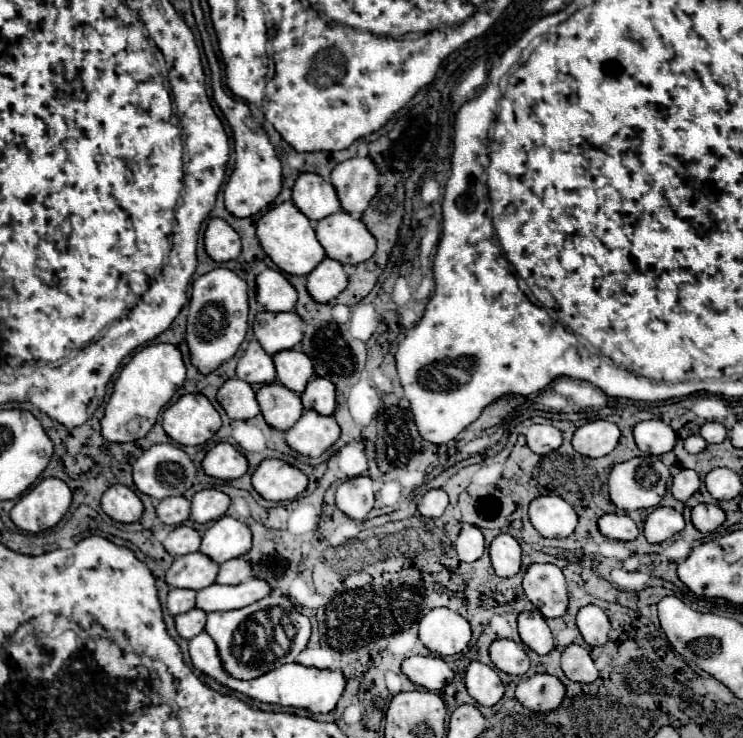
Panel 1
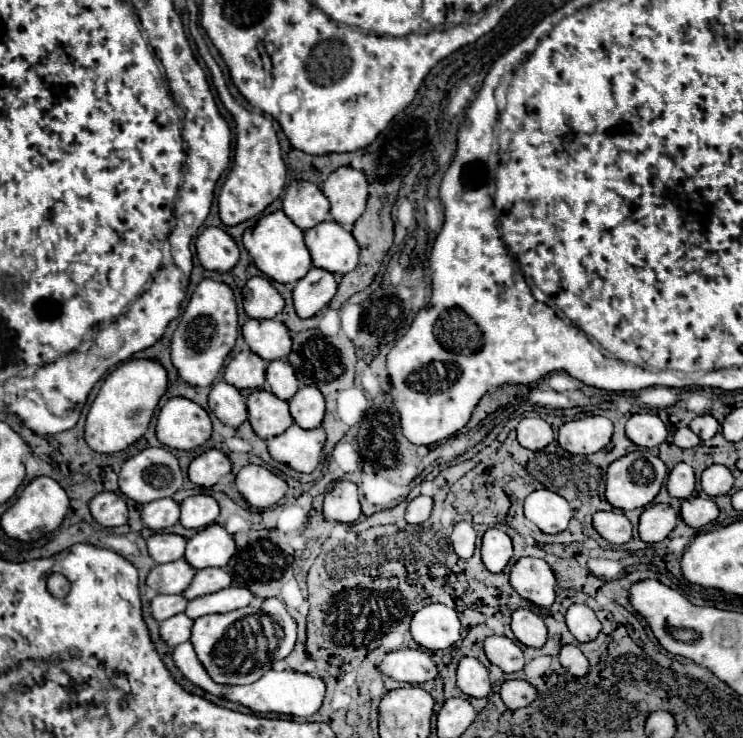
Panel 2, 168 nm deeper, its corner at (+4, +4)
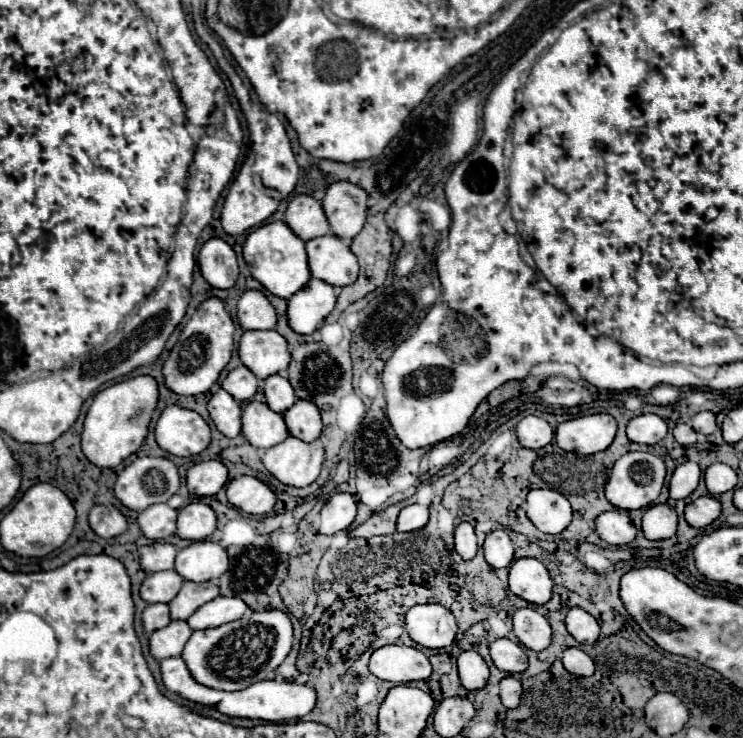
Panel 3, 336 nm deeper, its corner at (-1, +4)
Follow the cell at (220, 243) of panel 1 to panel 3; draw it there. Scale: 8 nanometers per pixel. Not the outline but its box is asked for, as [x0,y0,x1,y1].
[198,238,238,288]

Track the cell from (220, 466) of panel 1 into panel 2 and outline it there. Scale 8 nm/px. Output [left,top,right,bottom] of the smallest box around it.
[189,450,231,488]

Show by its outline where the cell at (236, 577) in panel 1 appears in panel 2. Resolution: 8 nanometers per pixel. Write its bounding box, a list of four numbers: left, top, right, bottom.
[183,568,231,600]

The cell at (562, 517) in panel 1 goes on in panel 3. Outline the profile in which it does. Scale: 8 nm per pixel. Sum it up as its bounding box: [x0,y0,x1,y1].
[526,490,572,534]

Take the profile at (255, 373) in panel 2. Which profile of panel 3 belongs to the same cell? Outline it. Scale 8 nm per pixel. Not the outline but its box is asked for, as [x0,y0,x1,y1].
[222,366,258,402]

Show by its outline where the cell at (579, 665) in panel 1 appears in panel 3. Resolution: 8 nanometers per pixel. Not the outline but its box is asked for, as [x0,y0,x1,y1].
[562,648,594,676]

